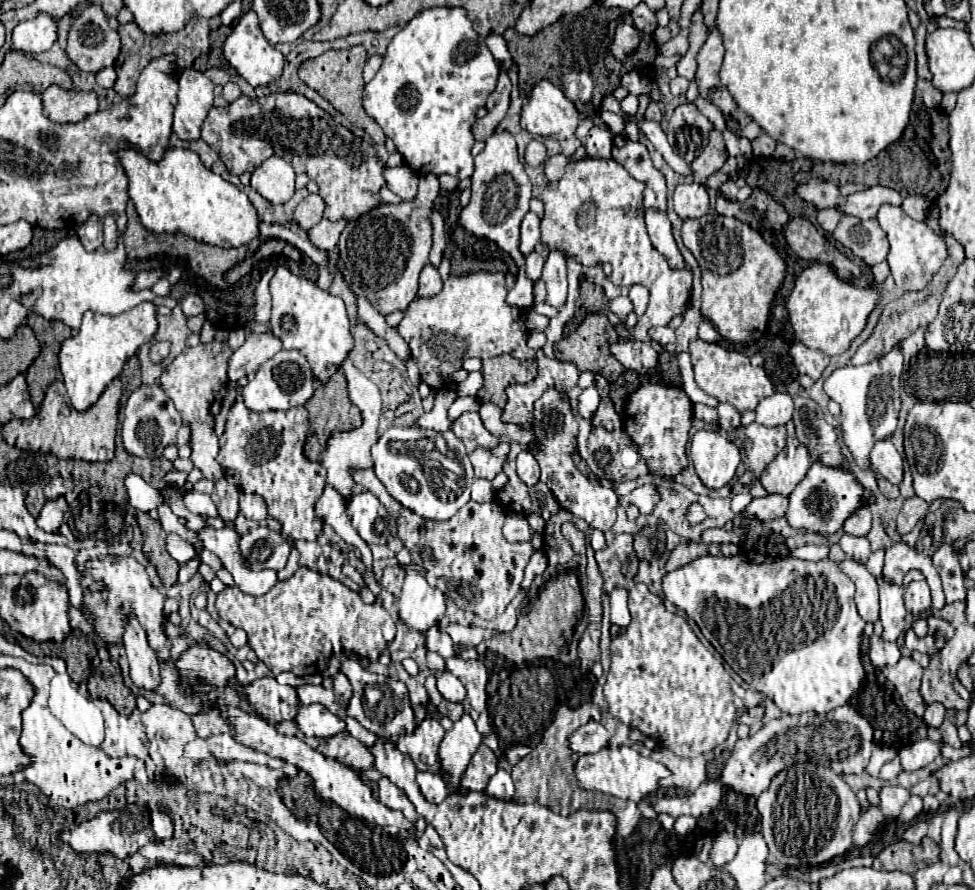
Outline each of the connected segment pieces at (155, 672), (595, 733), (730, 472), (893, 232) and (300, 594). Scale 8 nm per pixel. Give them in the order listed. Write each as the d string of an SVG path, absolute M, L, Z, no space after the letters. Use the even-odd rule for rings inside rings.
M128 616L124 632L124 648L130 662L130 678L138 688L156 690L160 686L160 662L148 646L146 632L134 616Z
M590 720L588 724L580 726L578 730L572 732L570 736L570 750L576 754L590 754L590 752L598 752L600 748L604 748L610 740L608 730L596 722Z
M698 430L692 436L690 458L698 478L708 488L722 488L734 478L740 464L738 446L716 430Z
M882 204L876 218L878 218L882 230L888 234L888 240L890 240L888 266L890 266L890 272L892 272L892 276L896 280L896 286L902 292L922 290L926 286L926 282L938 272L938 268L942 266L942 262L946 258L946 244L944 244L944 240L938 234L934 234L932 228L928 228L924 222L912 220L902 210L902 206Z
M306 566L298 568L298 572L292 578L278 582L264 596L244 594L236 586L224 588L218 594L216 608L222 620L230 622L236 628L242 628L248 634L248 646L274 674L280 674L280 672L292 672L296 676L324 674L330 656L341 652L352 652L360 660L366 658L370 662L376 662L396 636L394 620L380 604L364 604L358 592L352 592L350 588L346 588L342 582L334 580L328 574L314 572Z

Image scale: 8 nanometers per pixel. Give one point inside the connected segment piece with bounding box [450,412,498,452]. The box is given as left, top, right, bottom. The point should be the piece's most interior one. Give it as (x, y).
(468, 427)

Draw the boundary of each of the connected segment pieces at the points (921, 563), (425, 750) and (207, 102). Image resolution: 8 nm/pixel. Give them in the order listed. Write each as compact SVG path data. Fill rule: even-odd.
M896 542L894 546L890 546L886 550L886 560L884 560L884 578L900 584L904 574L908 570L920 570L932 590L932 608L940 610L944 606L944 590L942 590L942 582L940 582L940 574L932 562L932 556L926 552L918 552L916 548L910 548L904 542Z
M426 718L422 720L412 734L406 734L396 740L396 746L400 752L408 754L412 762L416 764L418 770L428 770L428 772L440 772L440 762L436 760L438 754L438 744L444 738L444 728L440 726L438 720Z
M184 68L180 74L178 104L174 110L174 134L182 140L198 140L200 126L212 108L214 84L202 72Z

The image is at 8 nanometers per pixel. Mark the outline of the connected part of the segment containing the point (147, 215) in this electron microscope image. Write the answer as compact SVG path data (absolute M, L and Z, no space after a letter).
M132 148L118 150L116 156L128 176L128 196L134 202L136 212L138 212L144 228L148 228L150 232L158 232L158 234L182 232L194 240L222 246L222 248L236 248L236 246L242 246L258 236L258 214L256 214L256 208L250 204L248 196L238 186L226 182L222 176L208 170L200 162L200 158L194 150L166 148L164 156L158 162L146 158L140 152L134 152Z

